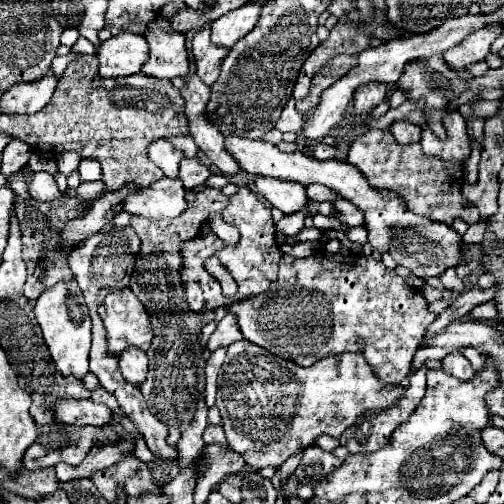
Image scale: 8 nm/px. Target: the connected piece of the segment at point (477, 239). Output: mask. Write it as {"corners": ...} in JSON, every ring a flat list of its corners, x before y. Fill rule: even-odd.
{"corners":[[480,218,480,222,474,224,474,226,470,226,468,232,462,236,462,238,464,238,464,244,466,244,466,246,470,246,470,244,482,244,484,234,486,234,486,228,488,228,488,226,486,226,486,220]]}

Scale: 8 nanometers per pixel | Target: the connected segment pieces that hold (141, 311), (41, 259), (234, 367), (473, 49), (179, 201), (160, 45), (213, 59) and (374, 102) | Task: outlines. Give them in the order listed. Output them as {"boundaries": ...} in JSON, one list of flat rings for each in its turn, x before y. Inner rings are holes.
{"boundaries":[[[130,288,112,292,100,306,98,316,108,336,108,352,120,354,124,348,142,348,152,340,152,324,146,308]],[[70,194,60,196,60,200,52,200,52,204,40,204,36,200,22,200,22,198,16,202,16,218,22,232,22,256,28,266,28,280,24,284,24,296,28,300,36,300,44,288,60,280,68,282,74,278,66,260,68,250,60,252,58,244,60,244,60,232,66,226,66,222,78,218,82,212,84,204,80,202,80,198]],[[240,340,228,346,228,356,218,374,218,396,216,406,224,420,224,432,228,444,234,452,238,452,246,464,254,468,280,466,298,450,304,450,316,442,320,434,340,438,340,434,352,426,366,410,382,410,392,406,404,392,404,388,388,388,382,392,382,382,376,378,372,368,366,364,362,354,336,354,318,360,316,364,302,368,288,360,278,360,276,356,268,356,268,352,248,340]],[[488,24,488,28,480,28,472,32,472,36,464,38,458,46,446,50,442,58,454,70,462,70,468,64,480,62,486,58,486,54,490,52,490,44,500,36,500,32,502,32,500,24]],[[160,178,152,186,130,194,124,200,124,210,136,216,160,220,180,216,186,208,184,186,178,178]],[[150,30,146,34,146,42,150,46,150,60,144,64,142,72,154,78,184,78,190,70,188,52,184,34,178,32,162,32,162,30]],[[206,24,202,30,198,30,194,34,192,52,194,52,194,60,196,60,196,74,202,78,204,84,212,86,220,74,220,66,222,66,224,56,228,54,228,48,220,48,220,46,212,44,210,26]],[[362,84,362,88,356,88,354,92,354,112,358,116,366,116,372,108,376,108,386,98,388,84]]]}

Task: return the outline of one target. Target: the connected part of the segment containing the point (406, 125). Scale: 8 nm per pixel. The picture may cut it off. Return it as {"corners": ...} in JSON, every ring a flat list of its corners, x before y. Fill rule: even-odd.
{"corners":[[398,120,398,122,390,124,390,132,392,132,392,136,396,138,398,144,416,144,416,142,420,142,422,128,412,124,412,122]]}

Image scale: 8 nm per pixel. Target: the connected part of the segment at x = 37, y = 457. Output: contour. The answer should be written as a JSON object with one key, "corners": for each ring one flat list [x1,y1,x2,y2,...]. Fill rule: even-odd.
{"corners":[[118,416,112,418,112,424,106,428,92,428,92,426,66,426,66,424,50,424,40,428,40,436,36,438,36,444,32,444,26,452,24,452,24,468,26,470,36,470,36,468,44,468,44,466,56,466,58,462,66,462,66,464,80,464,82,458,88,454,88,450,98,442,98,440,112,440,114,434,118,430]]}

